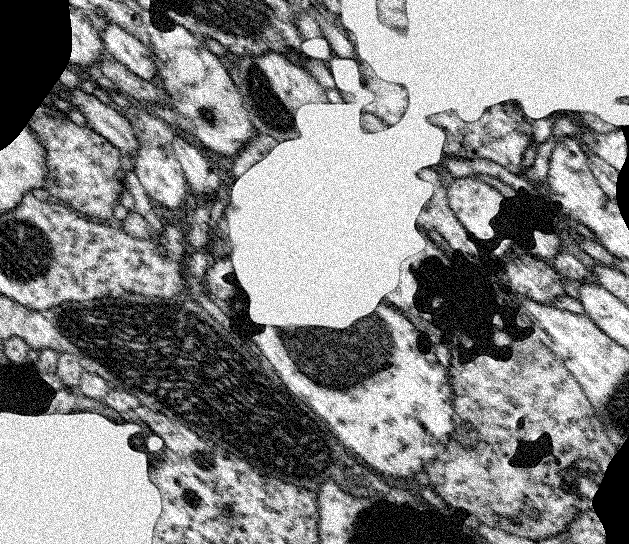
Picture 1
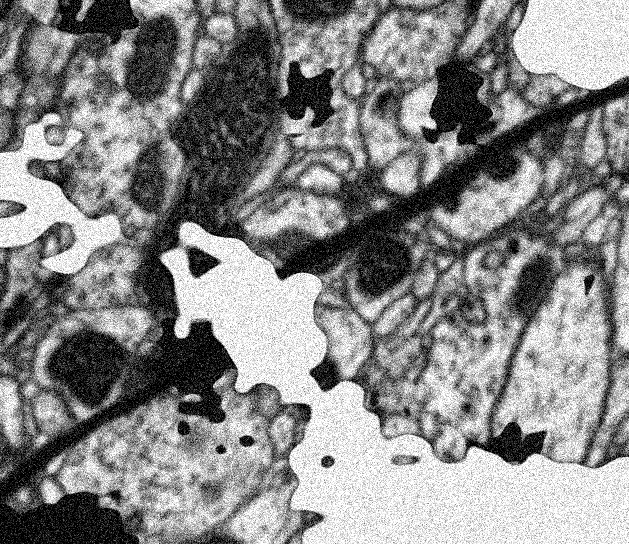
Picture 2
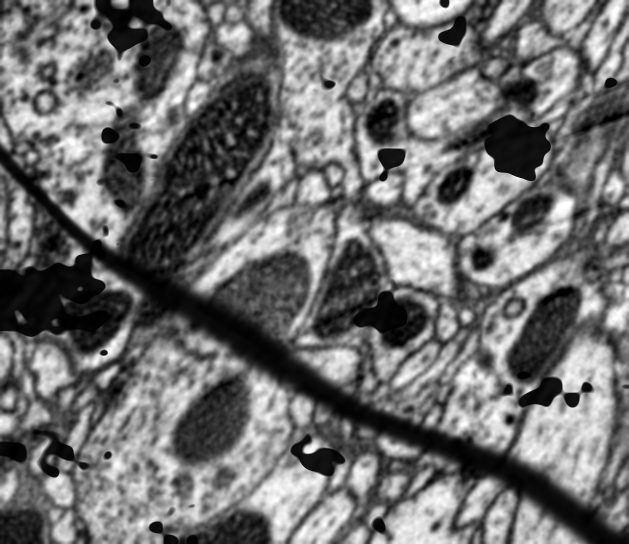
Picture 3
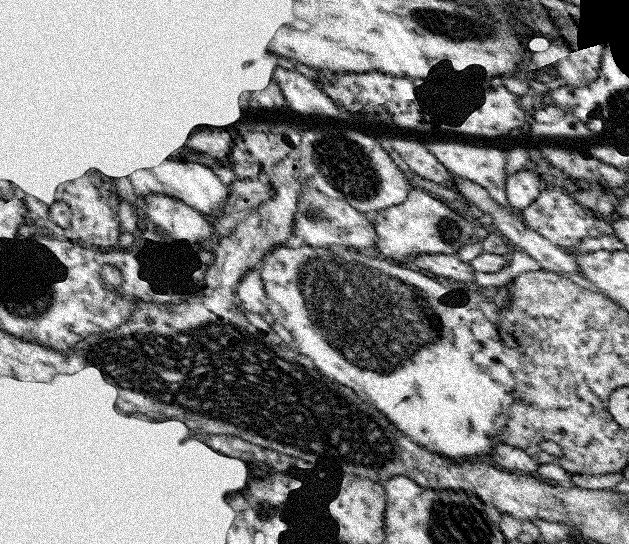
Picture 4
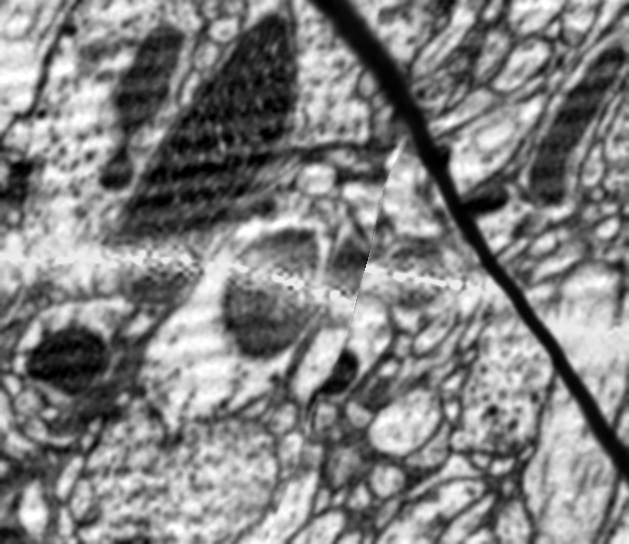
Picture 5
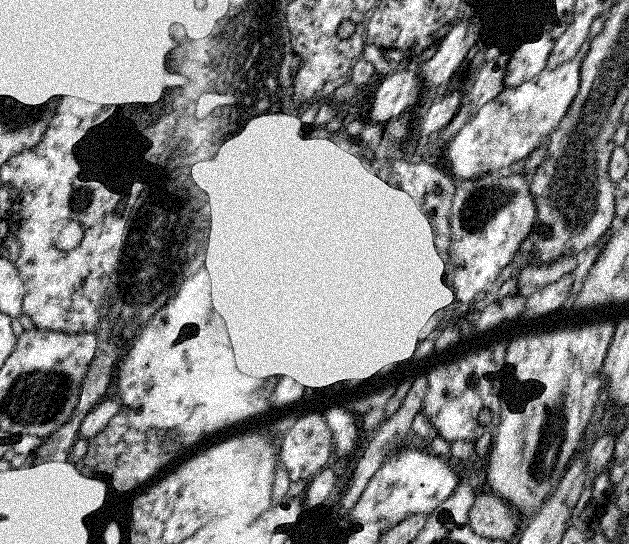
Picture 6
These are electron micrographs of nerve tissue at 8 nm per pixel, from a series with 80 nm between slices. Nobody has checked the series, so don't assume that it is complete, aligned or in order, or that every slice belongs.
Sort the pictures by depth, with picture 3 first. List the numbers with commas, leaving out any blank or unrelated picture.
3, 2, 5, 1, 6, 4

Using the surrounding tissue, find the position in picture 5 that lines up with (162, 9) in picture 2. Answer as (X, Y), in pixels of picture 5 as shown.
(171, 14)

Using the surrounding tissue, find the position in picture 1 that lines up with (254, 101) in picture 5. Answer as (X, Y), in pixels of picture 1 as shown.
(141, 332)

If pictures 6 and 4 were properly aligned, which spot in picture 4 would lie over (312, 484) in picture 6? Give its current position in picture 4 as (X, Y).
(584, 204)

